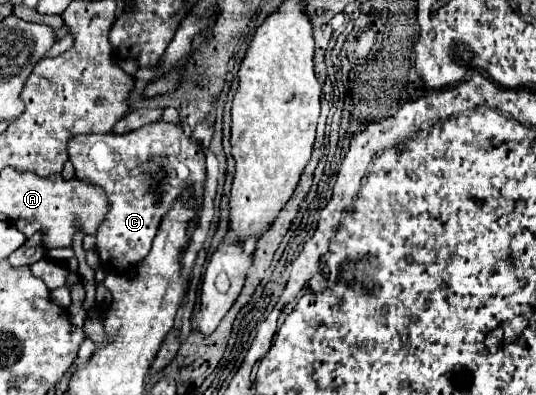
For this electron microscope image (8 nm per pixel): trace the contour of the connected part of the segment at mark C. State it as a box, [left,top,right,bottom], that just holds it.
[67,121,205,271]

